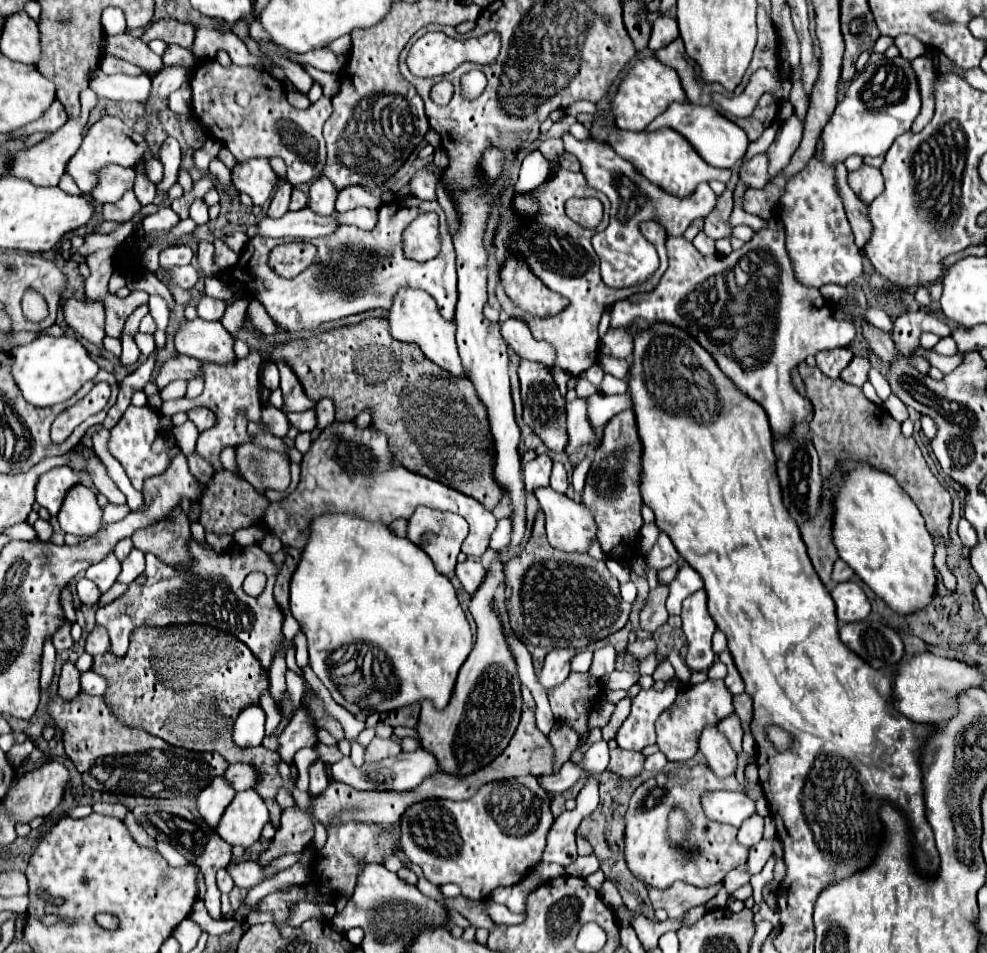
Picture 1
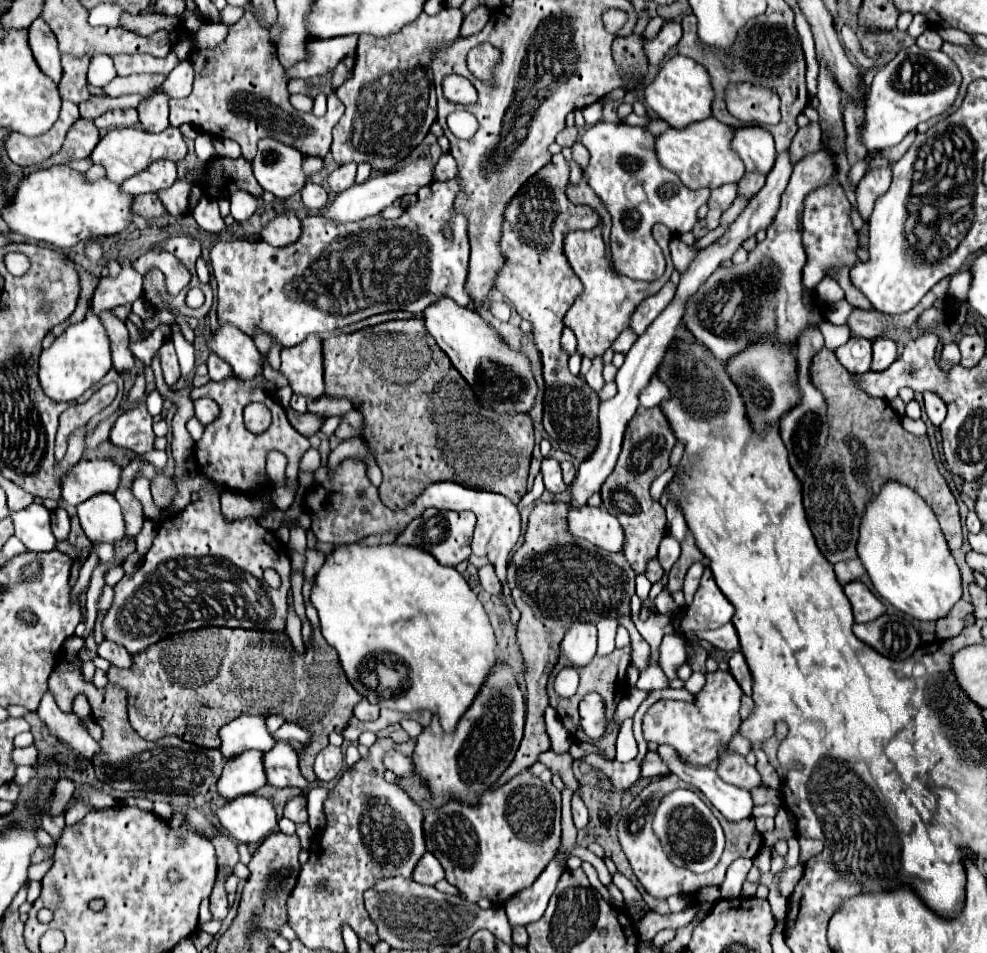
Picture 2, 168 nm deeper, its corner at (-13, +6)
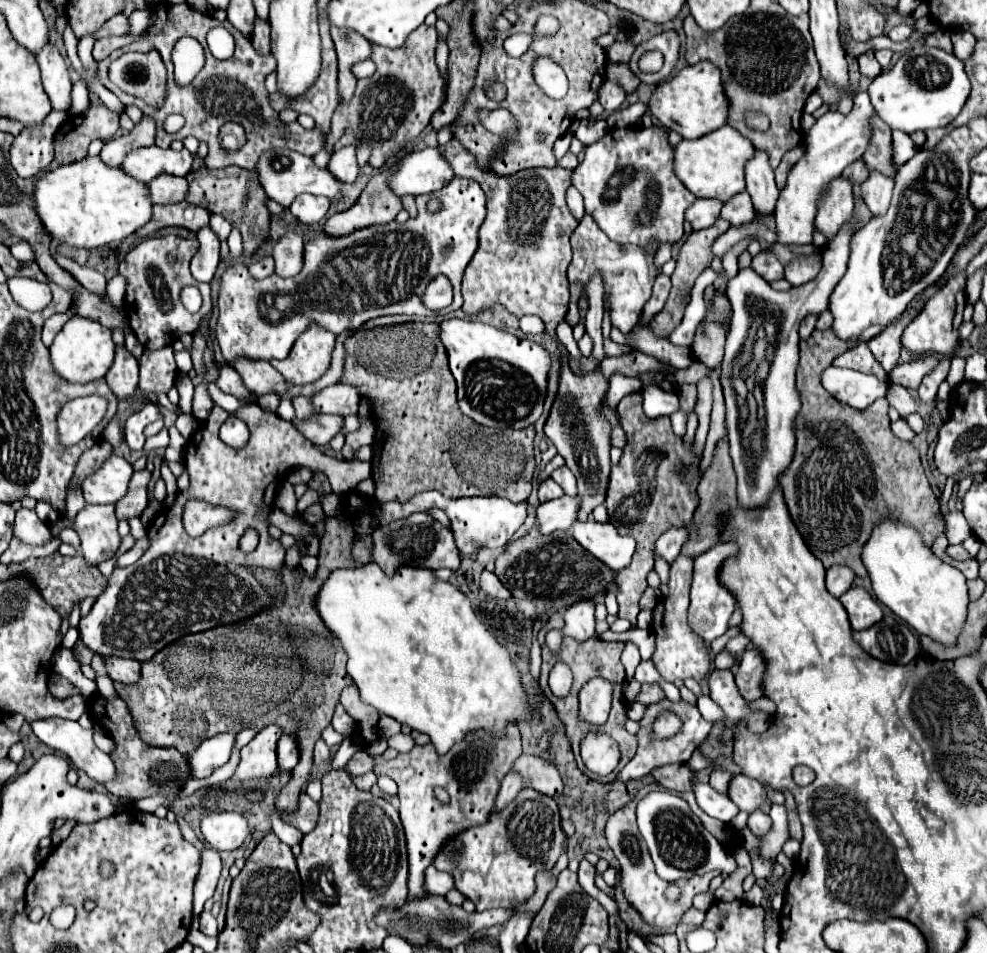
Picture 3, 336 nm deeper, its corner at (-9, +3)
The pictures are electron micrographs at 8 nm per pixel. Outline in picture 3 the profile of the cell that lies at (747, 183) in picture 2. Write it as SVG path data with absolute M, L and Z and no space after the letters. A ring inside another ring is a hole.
M742 191L742 193L734 195L734 199L726 201L720 217L728 219L732 225L748 223L748 221L754 217L754 207L752 207L752 203L750 203L748 191Z

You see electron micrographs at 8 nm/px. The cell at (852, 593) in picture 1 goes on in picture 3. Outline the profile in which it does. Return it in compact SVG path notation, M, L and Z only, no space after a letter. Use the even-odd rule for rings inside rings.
M850 587L842 597L840 603L848 611L852 629L868 629L882 619L880 605L872 599L872 595L864 587Z

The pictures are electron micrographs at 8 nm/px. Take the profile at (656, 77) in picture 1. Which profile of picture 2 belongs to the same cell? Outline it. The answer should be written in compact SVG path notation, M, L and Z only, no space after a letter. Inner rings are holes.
M686 56L670 58L658 72L652 84L646 86L646 104L654 110L662 120L666 120L672 128L686 128L692 122L700 122L712 116L712 100L714 88L710 84L708 70Z

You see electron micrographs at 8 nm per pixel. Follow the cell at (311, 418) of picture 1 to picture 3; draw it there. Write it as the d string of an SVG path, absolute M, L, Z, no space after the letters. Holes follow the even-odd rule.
M336 383L314 393L310 403L318 413L334 413L334 415L346 417L346 415L358 413L360 397L358 397L358 389Z

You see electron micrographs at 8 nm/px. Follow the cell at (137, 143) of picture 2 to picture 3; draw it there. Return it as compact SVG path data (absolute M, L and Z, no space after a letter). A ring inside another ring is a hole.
M152 145L152 147L140 147L130 151L130 155L126 155L120 167L130 177L148 183L160 173L184 177L192 167L192 155L188 149L174 151L174 149L160 149Z

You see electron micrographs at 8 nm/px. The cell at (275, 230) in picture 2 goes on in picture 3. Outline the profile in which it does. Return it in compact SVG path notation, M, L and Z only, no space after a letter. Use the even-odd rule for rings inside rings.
M288 231L274 243L272 257L276 263L276 273L280 277L292 277L302 269L302 247L302 237L292 231Z

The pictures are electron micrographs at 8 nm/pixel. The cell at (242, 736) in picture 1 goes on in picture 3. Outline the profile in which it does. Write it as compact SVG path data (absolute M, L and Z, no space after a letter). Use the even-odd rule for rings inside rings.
M222 733L206 739L196 751L188 755L192 775L196 779L210 777L214 769L230 761L234 747L236 747L236 733Z

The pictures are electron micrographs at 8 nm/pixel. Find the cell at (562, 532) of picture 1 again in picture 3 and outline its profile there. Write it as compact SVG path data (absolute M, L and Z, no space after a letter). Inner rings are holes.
M594 519L576 521L570 531L584 549L588 549L602 563L606 563L612 571L624 569L634 555L636 539L622 537L612 523L598 523Z

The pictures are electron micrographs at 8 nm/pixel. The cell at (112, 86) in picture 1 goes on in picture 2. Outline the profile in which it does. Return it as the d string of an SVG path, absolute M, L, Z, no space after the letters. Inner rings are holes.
M96 56L90 60L90 66L88 66L88 84L90 86L102 88L114 76L116 76L116 72L114 72L114 64L112 64L110 56Z

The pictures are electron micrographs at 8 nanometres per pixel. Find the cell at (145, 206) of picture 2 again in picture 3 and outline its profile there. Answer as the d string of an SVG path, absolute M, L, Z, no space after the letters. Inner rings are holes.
M172 203L172 205L154 205L152 219L136 231L138 237L148 237L150 233L162 227L186 227L190 231L198 231L210 219L210 213L202 207L194 207L194 203Z

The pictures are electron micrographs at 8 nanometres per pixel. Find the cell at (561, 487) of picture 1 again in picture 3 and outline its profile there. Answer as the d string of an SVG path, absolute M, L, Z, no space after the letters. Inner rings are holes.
M566 465L556 469L550 477L564 489L566 495L576 495L576 477L574 477L574 473Z

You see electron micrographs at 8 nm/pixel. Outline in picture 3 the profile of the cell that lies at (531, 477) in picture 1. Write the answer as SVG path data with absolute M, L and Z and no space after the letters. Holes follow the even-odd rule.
M546 479L540 483L540 489L538 489L538 497L540 497L540 503L546 503L550 499L556 499L556 497L562 497L564 491L558 483L554 483L554 479Z

